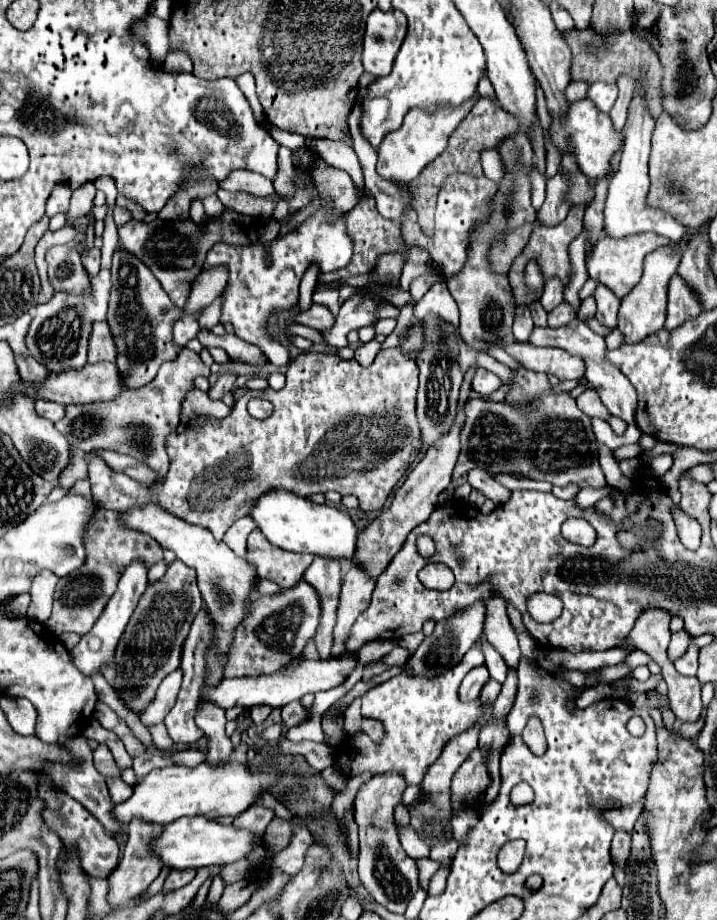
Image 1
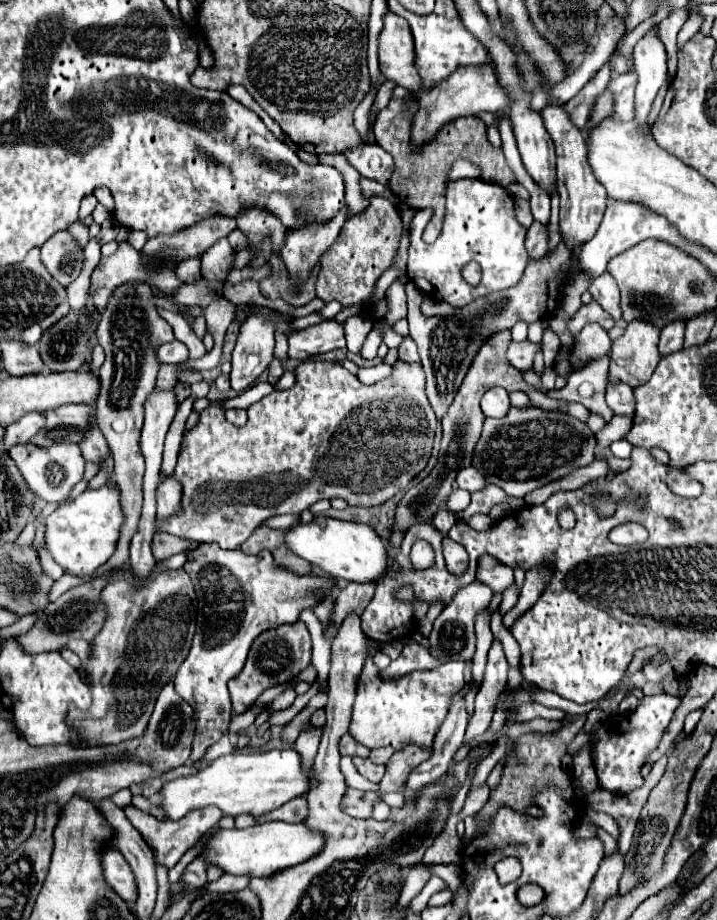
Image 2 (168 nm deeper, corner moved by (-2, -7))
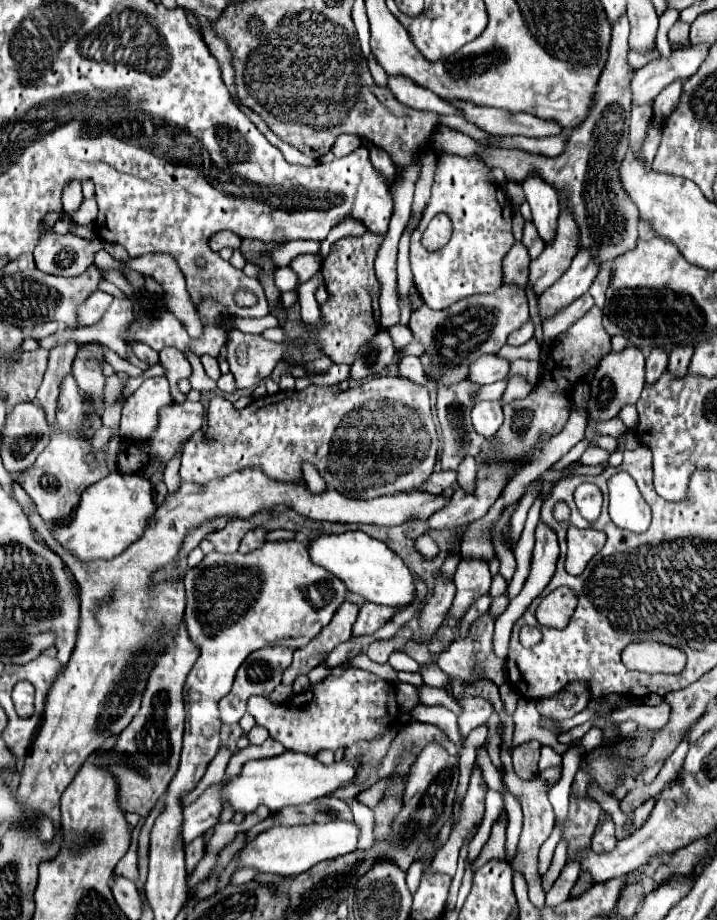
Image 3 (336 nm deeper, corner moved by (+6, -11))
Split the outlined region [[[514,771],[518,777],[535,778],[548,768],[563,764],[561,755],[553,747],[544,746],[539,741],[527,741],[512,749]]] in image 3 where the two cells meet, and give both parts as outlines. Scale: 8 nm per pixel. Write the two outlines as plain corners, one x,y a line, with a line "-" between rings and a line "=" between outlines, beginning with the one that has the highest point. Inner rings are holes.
531,740
512,749
510,756
514,759
514,771
518,777
535,778
539,775
537,763
541,748
539,741
=
542,745
539,755
539,763
537,763
539,774
548,768
554,768
563,764
561,755
557,755
553,747

